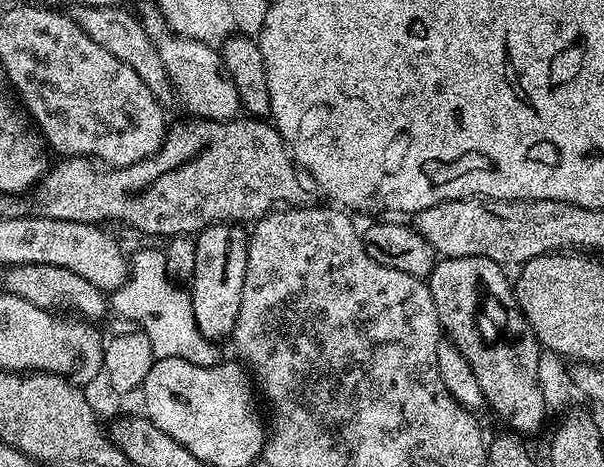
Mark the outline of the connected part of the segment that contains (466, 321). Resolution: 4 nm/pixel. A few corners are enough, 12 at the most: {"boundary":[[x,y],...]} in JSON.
{"boundary":[[442,257],[428,284],[483,402],[534,433],[548,406],[538,337],[487,257]]}

